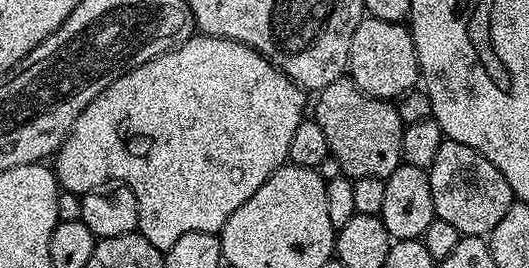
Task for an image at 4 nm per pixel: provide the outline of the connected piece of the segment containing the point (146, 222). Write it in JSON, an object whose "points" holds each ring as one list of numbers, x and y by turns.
{"points":[[205,34,191,35,190,39,185,40,178,48,172,49,170,52,164,53,163,56,152,58,148,62,144,62,138,68,133,68,131,72,126,72,117,80,112,82,107,88,102,91,88,107,76,118,76,122,72,126,72,130,66,136,65,142,58,147,58,151,52,160,52,167,54,175,58,177,59,185,68,192,91,192,94,188,99,188,102,184,107,182,117,182,119,184,127,184,129,188,136,194,136,202,138,203,138,227,137,231,142,233,144,238,148,238,148,242,152,242,152,246,161,248,163,250,170,248,176,242,176,238,180,238,185,232,213,232,215,234,221,233,224,222,228,222,228,218,236,210,240,210,240,206,244,206,244,202,248,202,248,198,252,198,252,194,256,194,256,190,260,190,260,186,264,186,264,182,272,175,277,168,282,167,290,159,290,147,292,146,292,138,296,134,296,126,300,126,300,122,304,119,305,110,308,108,308,100,306,104,307,93,299,88,289,76,285,76,275,64,270,63,266,57,262,56,256,49,250,48,247,44,241,44,235,40,229,40,223,36,208,36]]}

